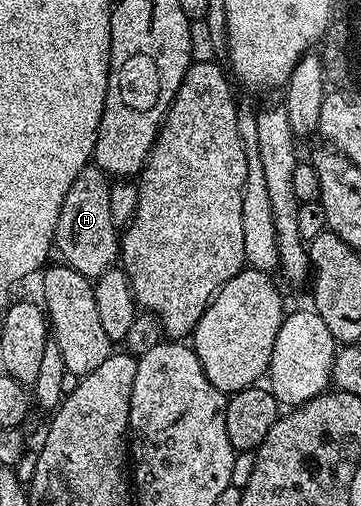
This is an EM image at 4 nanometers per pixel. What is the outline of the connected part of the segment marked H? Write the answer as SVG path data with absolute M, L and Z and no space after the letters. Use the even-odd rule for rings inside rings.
M90 165L83 168L79 177L71 181L71 189L67 189L67 197L63 197L63 209L59 213L55 247L68 266L75 268L81 275L86 275L91 281L96 281L103 273L110 271L119 259L119 231L113 226L110 212L110 176L100 167Z

